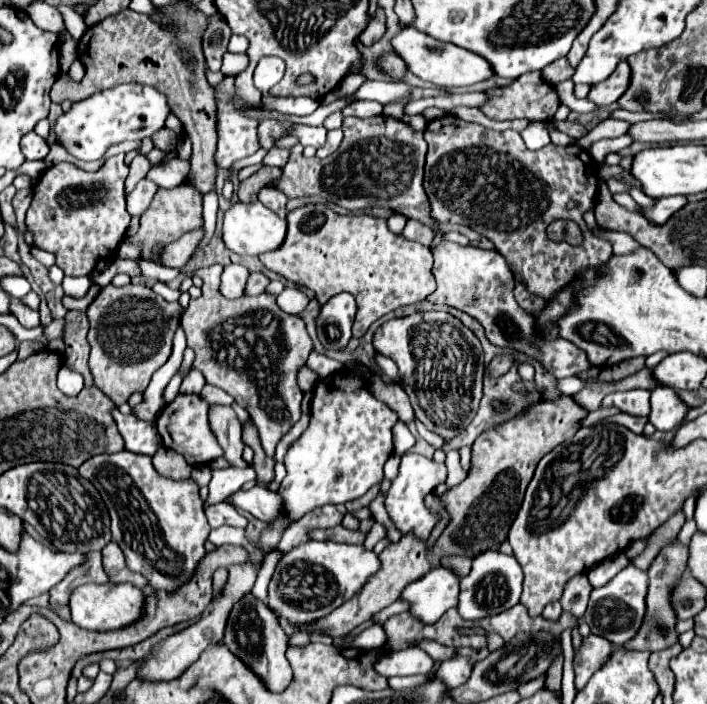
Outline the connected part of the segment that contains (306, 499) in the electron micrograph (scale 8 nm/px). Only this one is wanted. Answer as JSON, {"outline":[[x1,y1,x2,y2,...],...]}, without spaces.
{"outline":[[338,372,320,380,312,390,310,424,302,436,288,446,284,456,288,474,278,494,284,498,286,516,268,526,262,534,260,550,266,554,276,548,284,528,300,520,312,508,344,504,364,496,370,486,382,482,382,468,394,454,392,428,396,422,398,414,370,394,362,376]]}

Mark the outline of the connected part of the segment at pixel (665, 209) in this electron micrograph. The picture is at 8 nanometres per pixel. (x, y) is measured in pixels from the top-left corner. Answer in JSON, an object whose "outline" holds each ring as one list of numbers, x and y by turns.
{"outline":[[672,196,672,198,658,198,656,206,652,210,646,210,646,216,654,220,656,224,666,224,670,216,674,216,678,210,682,210,688,204,686,196]]}

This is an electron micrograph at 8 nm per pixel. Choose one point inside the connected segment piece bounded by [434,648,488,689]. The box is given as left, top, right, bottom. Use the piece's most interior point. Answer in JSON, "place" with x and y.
{"place":[453,673]}

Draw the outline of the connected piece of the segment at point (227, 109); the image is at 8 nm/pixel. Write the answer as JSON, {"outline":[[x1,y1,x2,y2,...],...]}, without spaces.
{"outline":[[226,78,216,92,218,102,218,150,216,166,228,168,236,160,242,160,258,150,256,120,244,118,236,112,238,106,248,106,238,100,234,92,234,78]]}

